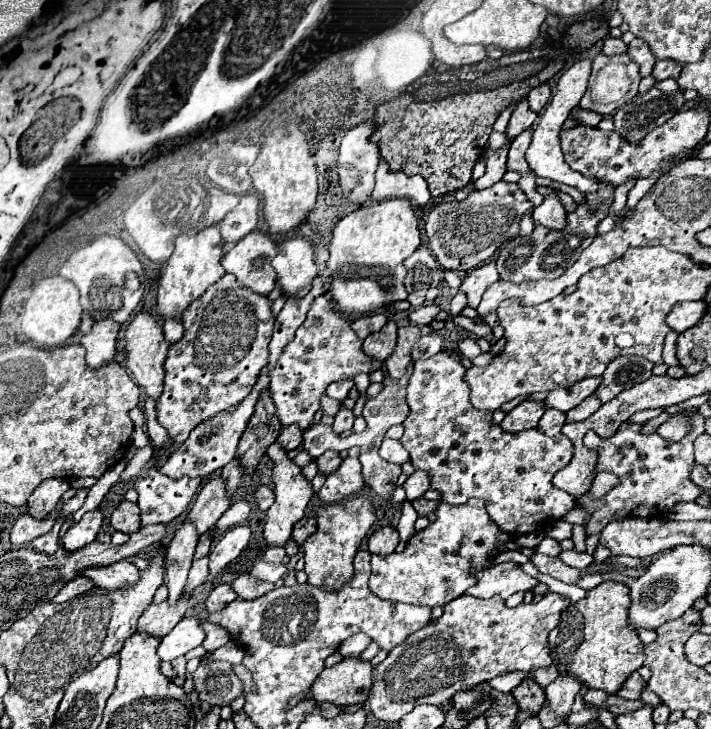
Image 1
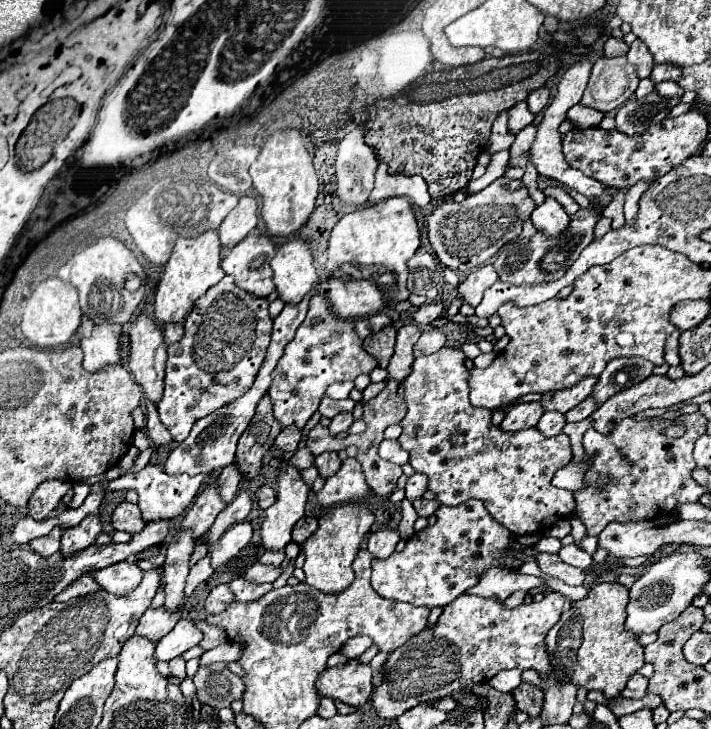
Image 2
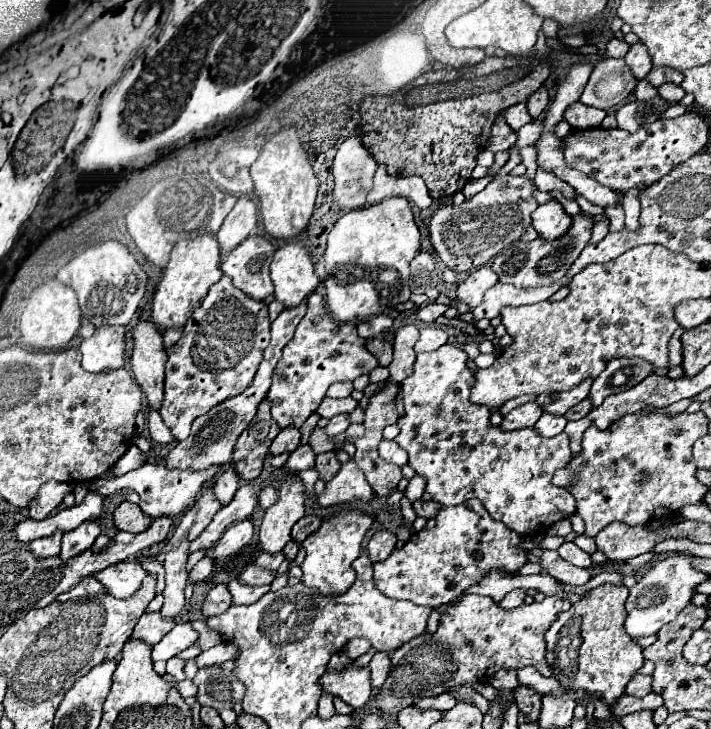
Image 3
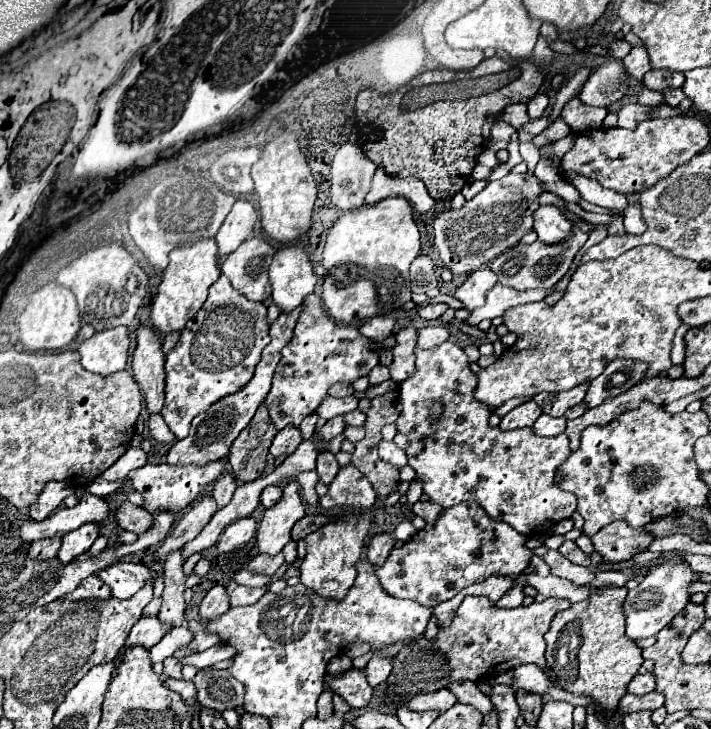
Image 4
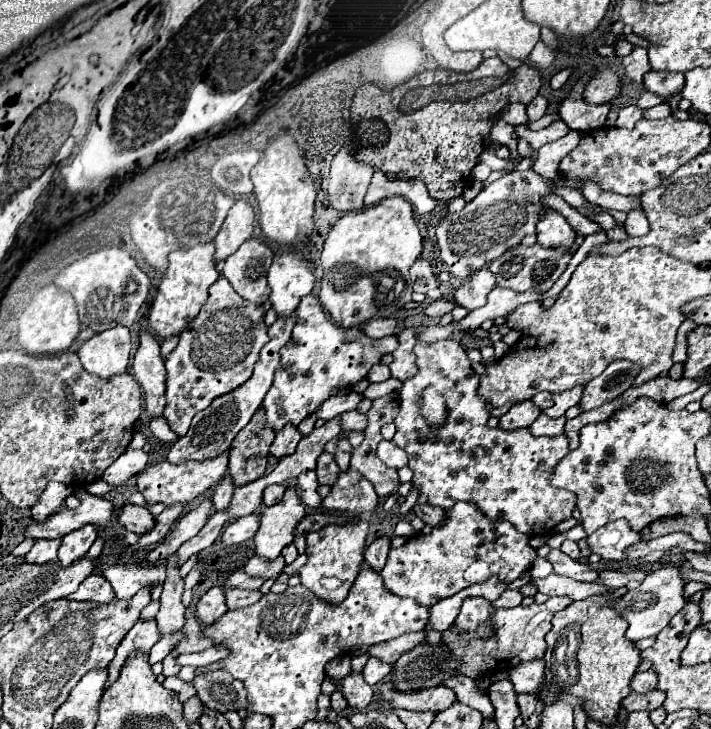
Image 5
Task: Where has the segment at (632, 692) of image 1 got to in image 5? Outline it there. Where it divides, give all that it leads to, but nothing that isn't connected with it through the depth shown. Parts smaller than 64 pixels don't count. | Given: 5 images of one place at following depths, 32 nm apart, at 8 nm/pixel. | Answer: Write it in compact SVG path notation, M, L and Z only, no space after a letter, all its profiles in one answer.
M650 668L646 672L636 672L634 678L632 678L632 690L642 694L642 692L648 692L648 690L654 690L658 684L658 676L656 672Z

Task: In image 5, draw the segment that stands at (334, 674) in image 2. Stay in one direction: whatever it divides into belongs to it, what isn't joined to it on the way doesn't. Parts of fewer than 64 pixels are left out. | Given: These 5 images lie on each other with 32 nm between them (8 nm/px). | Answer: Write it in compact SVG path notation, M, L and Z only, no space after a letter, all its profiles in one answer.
M350 674L348 678L342 680L342 694L352 708L364 712L368 708L368 704L372 702L374 690L372 690L372 686L368 686L364 682L364 678L360 674Z

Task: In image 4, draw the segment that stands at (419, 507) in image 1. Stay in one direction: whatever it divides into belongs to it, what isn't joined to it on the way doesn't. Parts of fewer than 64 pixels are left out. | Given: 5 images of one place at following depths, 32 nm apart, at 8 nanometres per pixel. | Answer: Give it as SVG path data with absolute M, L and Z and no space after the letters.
M416 502L412 506L412 512L420 518L424 518L428 524L434 524L442 512L442 508L438 504L432 504L432 502Z

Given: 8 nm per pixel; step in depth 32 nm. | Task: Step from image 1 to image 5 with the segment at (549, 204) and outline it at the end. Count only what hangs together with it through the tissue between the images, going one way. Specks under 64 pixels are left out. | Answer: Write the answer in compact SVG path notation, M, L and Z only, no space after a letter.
M546 208L544 220L538 222L538 244L544 248L564 248L566 252L572 252L572 244L576 242L576 232L566 222L564 216L560 216L556 210Z

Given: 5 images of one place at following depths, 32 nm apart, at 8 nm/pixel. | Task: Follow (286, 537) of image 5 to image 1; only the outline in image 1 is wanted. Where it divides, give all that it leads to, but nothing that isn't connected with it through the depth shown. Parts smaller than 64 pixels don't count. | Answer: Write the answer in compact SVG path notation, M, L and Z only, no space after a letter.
M272 444L268 448L268 456L274 460L274 494L276 494L276 500L266 512L264 542L266 542L266 546L284 546L290 540L294 524L304 516L306 504L310 502L314 490L312 490L310 482L306 482L306 478L302 476L302 470L288 458L288 454L278 444Z

